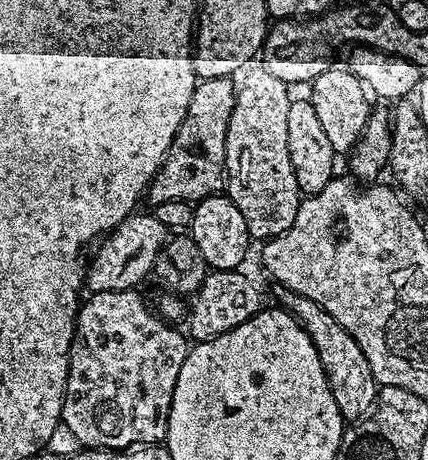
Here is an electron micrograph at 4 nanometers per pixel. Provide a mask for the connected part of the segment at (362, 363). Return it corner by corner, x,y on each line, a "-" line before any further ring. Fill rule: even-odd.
283,287
279,291
278,304
299,320
309,339
313,339
313,347
317,347
331,394
344,422
354,423
366,417
375,403
377,382
369,367
369,359
365,359
365,351
361,351
357,339
353,339
353,335
349,335
349,331
345,331
345,327
341,327
341,323
337,323
337,319
333,319
325,307
321,307
321,303
313,303
313,299
292,289

